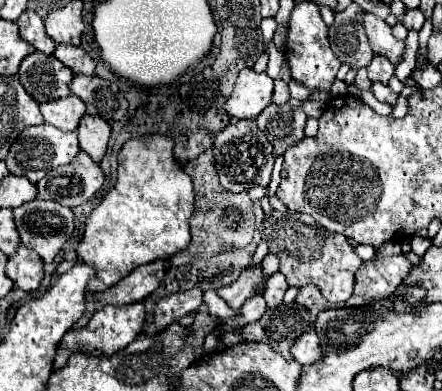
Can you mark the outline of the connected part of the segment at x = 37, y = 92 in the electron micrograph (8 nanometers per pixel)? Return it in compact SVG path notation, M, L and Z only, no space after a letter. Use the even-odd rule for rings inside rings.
M39 51L25 57L19 65L19 81L37 103L67 97L71 93L71 79L73 71L61 65L61 61L57 61L53 55Z

